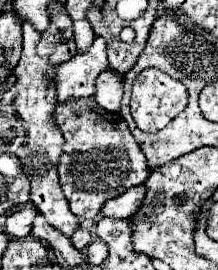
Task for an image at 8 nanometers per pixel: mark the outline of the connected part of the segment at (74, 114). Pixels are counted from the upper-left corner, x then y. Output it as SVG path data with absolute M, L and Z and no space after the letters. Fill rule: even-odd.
M94 97L68 99L66 103L58 103L54 109L54 121L64 135L58 175L64 197L68 199L74 215L94 219L106 201L116 199L126 189L142 185L148 179L144 153L126 127L124 119L114 113L106 115Z

